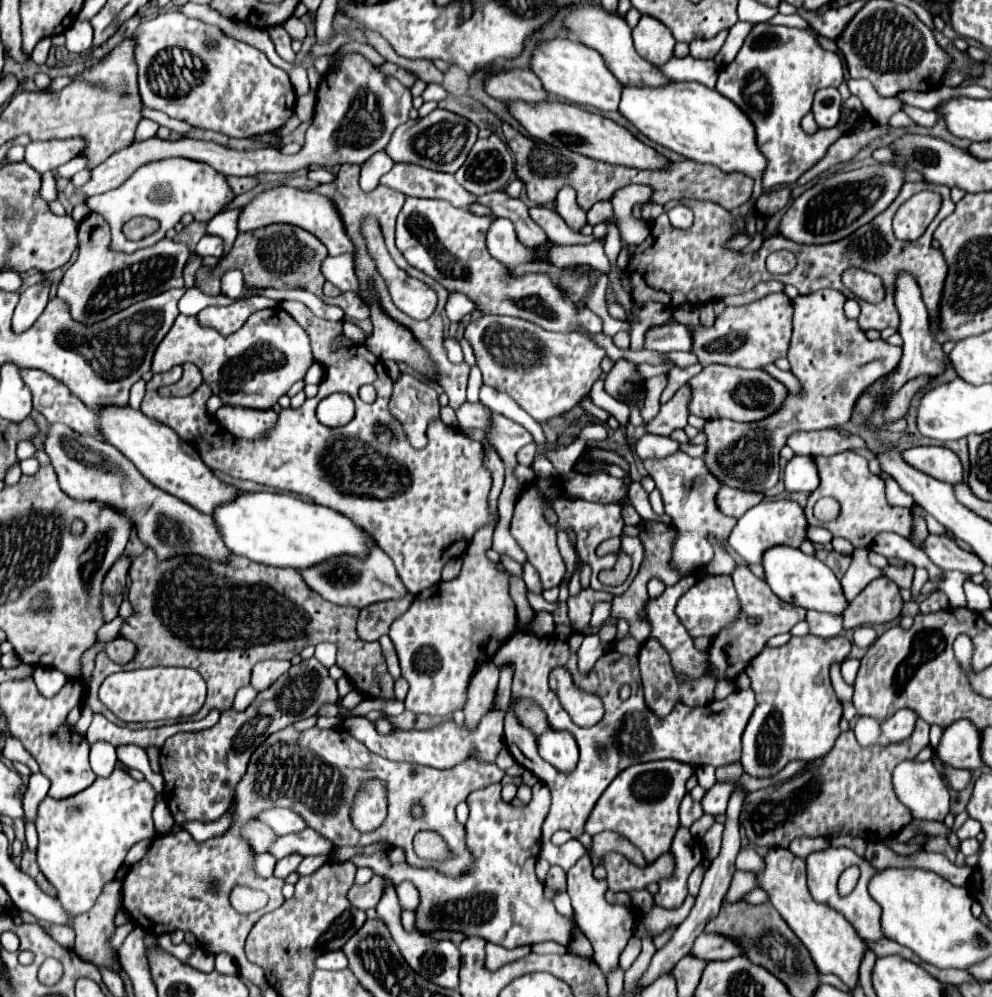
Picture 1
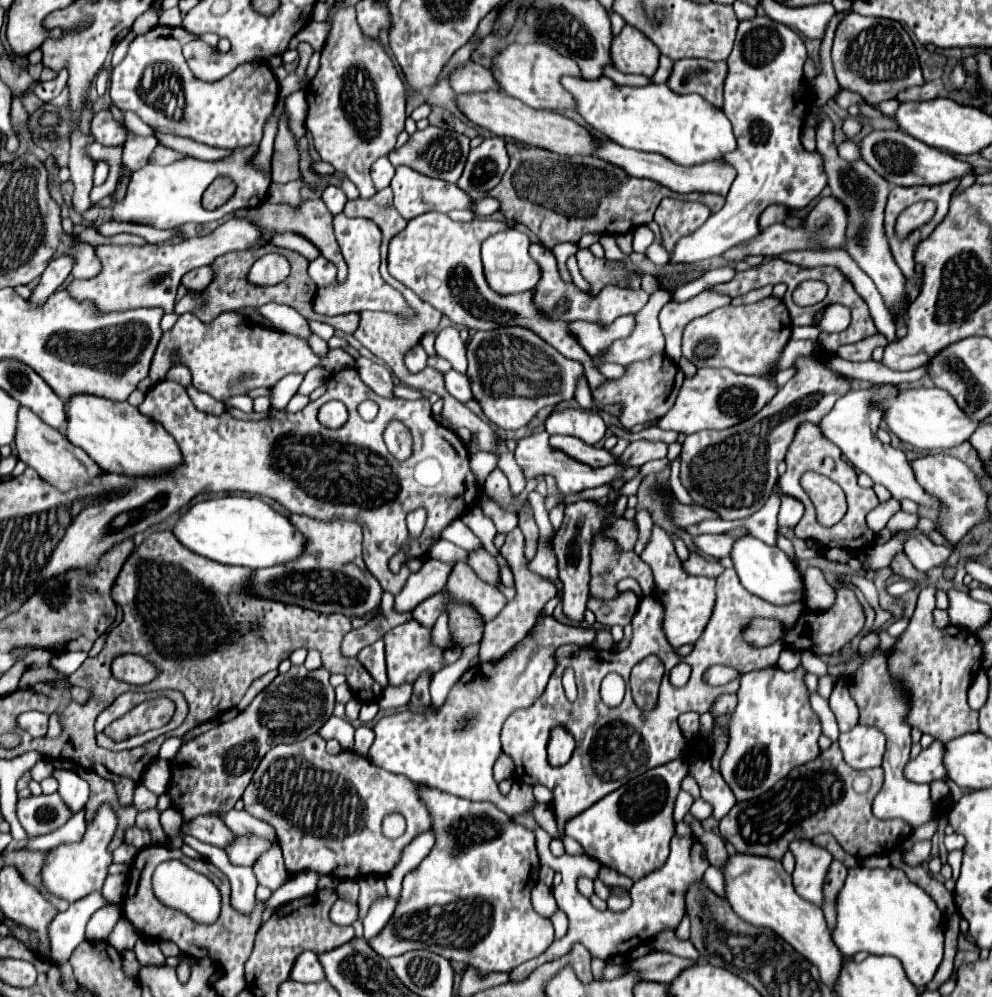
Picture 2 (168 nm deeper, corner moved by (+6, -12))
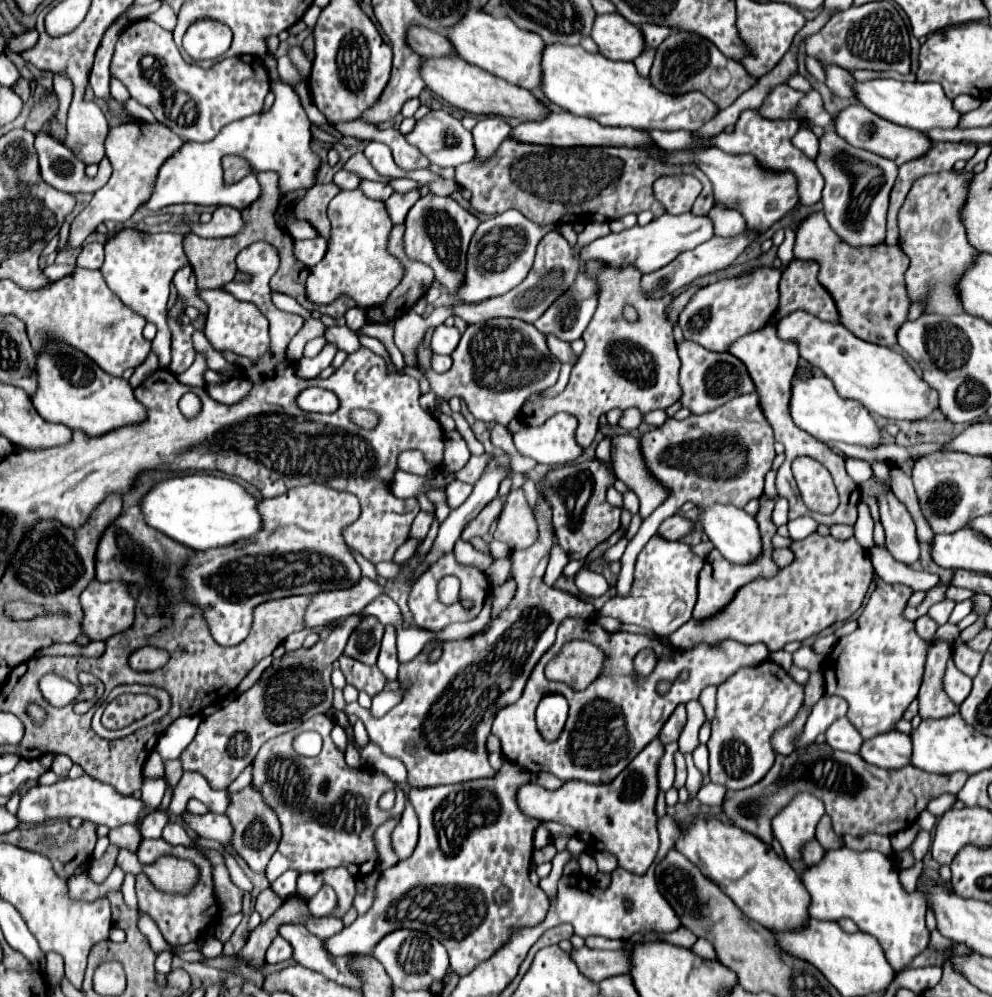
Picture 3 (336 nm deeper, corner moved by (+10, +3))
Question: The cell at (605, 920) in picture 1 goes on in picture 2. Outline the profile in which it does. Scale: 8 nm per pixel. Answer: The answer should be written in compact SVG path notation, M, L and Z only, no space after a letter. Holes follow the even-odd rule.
M536 827L534 835L536 835L540 864L548 865L554 871L562 873L562 883L556 885L552 891L554 891L558 907L564 913L568 913L570 927L568 927L568 935L564 939L556 939L552 943L552 947L548 947L548 951L544 951L544 955L536 957L536 959L530 959L528 963L522 963L520 967L516 967L510 973L512 981L520 981L520 979L528 977L538 965L548 963L552 959L558 959L560 955L568 953L576 943L582 943L590 951L590 955L596 957L596 959L610 959L612 955L622 955L622 953L632 951L636 945L640 945L646 939L650 939L656 931L662 931L662 929L668 929L668 927L676 929L680 919L682 919L682 915L684 915L684 897L686 897L684 891L688 891L688 887L692 883L702 879L704 871L708 869L708 861L702 859L702 847L696 843L696 839L694 837L678 837L678 835L674 835L674 839L670 843L670 857L664 863L664 867L652 871L650 875L646 875L644 879L634 883L634 901L632 901L630 909L622 911L622 913L614 913L614 911L609 909L600 911L594 909L590 899L586 899L578 891L576 881L580 877L596 879L601 864L588 855L554 857L549 847L552 840L550 835L542 827Z

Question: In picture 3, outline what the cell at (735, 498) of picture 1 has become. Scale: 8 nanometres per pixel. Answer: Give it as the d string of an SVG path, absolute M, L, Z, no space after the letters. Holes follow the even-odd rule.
M630 434L612 436L610 452L612 452L616 478L626 482L636 492L636 496L640 498L640 518L646 520L652 514L652 510L656 510L658 504L664 502L664 496L668 496L668 492L664 492L660 484L656 486L652 476L644 472L638 438Z

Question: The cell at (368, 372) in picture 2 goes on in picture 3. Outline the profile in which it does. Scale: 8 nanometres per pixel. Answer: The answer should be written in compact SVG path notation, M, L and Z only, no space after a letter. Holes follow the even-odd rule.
M328 326L324 330L324 338L328 342L338 344L338 348L346 350L348 354L352 354L352 352L356 352L356 348L360 348L358 336L348 326Z

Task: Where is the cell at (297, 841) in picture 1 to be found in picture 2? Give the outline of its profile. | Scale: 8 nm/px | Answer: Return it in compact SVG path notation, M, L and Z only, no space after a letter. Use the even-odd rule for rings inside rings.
M238 837L236 843L232 847L228 847L228 857L234 865L248 865L252 867L252 863L256 863L260 859L260 855L264 855L264 851L268 851L272 847L270 841L264 841L260 837Z

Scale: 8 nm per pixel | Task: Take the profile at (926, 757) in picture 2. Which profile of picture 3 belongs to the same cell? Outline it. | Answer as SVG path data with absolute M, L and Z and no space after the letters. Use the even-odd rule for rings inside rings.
M892 730L886 734L874 736L870 740L864 740L858 750L858 756L862 756L862 760L878 768L896 770L896 768L908 766L908 756L910 756L908 734Z

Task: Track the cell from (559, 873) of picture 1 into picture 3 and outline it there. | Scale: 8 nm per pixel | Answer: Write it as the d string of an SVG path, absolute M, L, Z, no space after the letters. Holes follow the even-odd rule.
M546 846L546 848L542 848L542 850L536 850L536 852L534 852L534 864L552 862L554 854L556 854L556 848L554 848L554 846Z

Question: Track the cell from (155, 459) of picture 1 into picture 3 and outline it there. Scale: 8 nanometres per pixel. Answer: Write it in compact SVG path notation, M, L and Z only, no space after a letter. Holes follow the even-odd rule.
M48 340L48 344L44 344L44 348L36 354L34 372L38 378L38 388L30 400L36 412L48 422L80 428L82 432L88 432L88 436L102 436L112 428L122 428L124 424L138 424L144 420L144 406L134 398L132 388L124 378L102 372L102 368L84 352L64 342Z

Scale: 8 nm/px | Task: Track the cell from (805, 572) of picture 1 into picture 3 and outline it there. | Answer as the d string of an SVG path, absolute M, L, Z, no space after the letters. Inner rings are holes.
M712 504L702 508L700 518L698 518L700 528L704 534L710 538L710 542L720 550L720 554L734 562L734 564L750 564L758 554L760 554L760 532L754 516L744 512L742 508L736 508L732 504Z

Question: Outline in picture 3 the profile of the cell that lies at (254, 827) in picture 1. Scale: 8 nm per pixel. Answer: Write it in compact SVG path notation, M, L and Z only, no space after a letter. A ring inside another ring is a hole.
M82 774L76 780L64 780L56 782L52 786L34 786L30 788L20 802L20 820L26 824L40 824L52 818L72 818L80 816L84 820L90 820L94 824L106 824L108 828L116 828L122 824L136 824L138 816L142 812L142 802L132 796L118 794L112 786L96 782L94 778L88 778Z

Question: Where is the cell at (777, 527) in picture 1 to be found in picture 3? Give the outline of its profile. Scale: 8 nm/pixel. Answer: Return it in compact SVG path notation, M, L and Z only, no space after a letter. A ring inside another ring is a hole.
M676 514L676 516L670 516L666 518L660 528L658 528L658 536L660 538L666 538L666 540L680 540L684 534L688 534L690 530L694 530L694 522Z

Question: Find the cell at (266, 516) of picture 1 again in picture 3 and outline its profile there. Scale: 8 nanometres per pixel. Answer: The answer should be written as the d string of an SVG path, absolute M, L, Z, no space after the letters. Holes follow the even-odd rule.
M188 474L156 482L140 500L140 510L150 528L192 550L208 550L254 536L260 530L256 504L258 502L234 480L212 474Z

